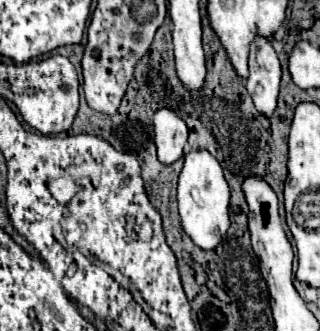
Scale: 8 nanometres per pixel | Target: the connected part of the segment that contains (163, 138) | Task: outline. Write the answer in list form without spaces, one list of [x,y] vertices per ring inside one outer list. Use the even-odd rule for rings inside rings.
[[[168,108],[156,110],[154,132],[156,132],[158,160],[162,164],[172,164],[178,158],[182,158],[184,146],[188,144],[188,126],[174,110]]]

